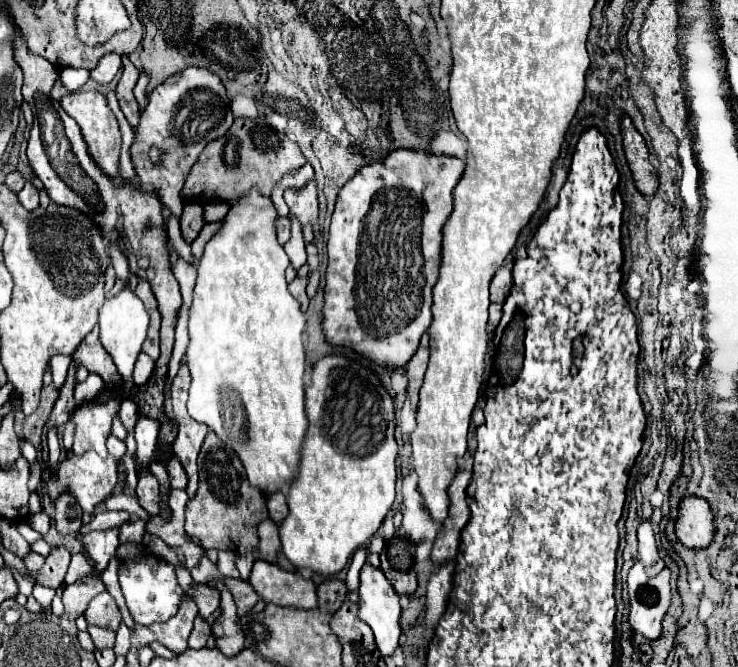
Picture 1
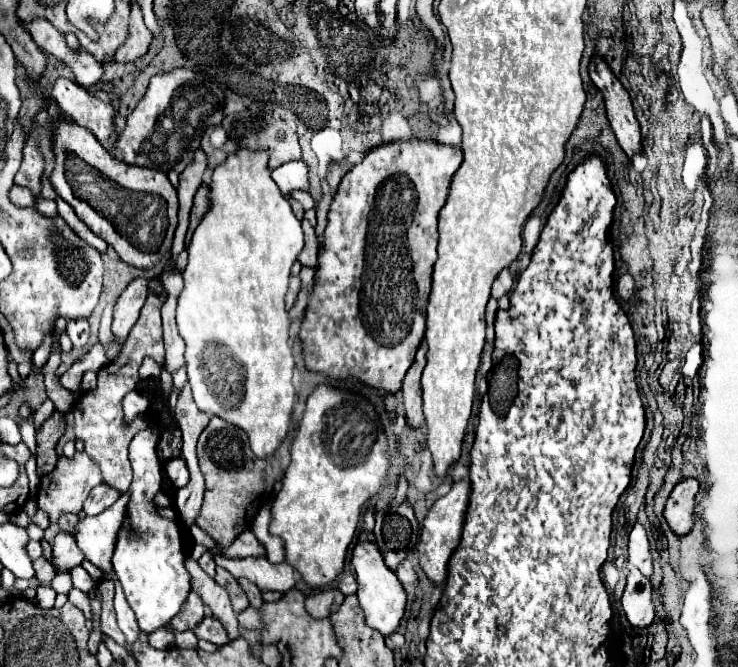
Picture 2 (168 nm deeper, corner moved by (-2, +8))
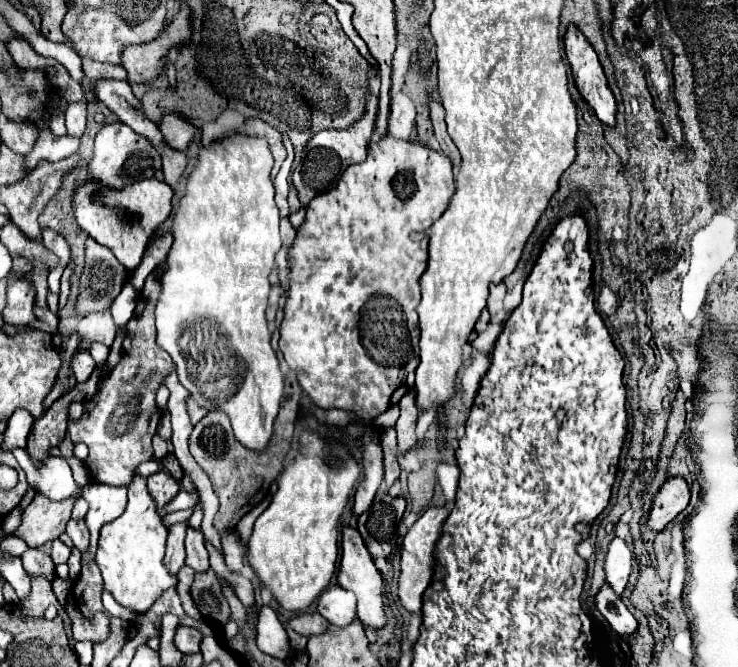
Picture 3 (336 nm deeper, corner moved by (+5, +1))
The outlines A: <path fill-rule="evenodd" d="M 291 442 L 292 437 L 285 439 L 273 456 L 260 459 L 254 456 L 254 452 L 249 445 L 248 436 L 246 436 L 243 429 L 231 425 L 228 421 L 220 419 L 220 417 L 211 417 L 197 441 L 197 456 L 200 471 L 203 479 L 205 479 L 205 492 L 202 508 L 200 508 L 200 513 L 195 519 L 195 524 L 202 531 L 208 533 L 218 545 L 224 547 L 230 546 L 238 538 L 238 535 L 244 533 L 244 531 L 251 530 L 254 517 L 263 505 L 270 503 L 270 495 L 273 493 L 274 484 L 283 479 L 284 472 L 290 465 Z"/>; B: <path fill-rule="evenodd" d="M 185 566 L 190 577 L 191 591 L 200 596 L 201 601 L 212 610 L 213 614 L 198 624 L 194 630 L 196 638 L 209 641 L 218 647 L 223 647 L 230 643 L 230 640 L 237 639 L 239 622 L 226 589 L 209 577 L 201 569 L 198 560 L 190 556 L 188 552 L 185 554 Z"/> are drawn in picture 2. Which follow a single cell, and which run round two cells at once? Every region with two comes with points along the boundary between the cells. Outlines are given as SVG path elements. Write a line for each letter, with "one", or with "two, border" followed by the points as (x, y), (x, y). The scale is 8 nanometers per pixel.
A: one
B: two, border (212, 616), (216, 616), (222, 622), (227, 635), (231, 639)

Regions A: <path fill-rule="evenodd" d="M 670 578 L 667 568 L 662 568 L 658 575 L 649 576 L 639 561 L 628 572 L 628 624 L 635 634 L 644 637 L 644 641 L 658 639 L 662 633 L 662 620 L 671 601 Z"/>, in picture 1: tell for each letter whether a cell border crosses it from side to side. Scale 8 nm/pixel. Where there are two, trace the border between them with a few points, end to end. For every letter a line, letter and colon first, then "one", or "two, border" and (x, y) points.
A: one

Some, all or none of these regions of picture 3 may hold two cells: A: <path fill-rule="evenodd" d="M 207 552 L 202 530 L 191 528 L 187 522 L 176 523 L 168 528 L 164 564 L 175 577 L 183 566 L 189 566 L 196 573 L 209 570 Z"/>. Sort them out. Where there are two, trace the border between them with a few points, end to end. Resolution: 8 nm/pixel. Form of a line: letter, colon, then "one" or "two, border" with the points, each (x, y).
A: two, border (187, 524), (183, 540), (186, 565)

